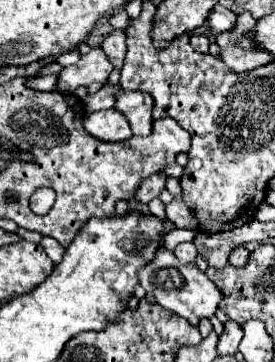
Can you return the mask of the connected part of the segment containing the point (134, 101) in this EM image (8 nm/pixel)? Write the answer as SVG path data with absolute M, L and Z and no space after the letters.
M121 90L115 94L115 110L119 110L135 136L147 136L151 134L151 108L153 108L153 98L145 92L127 92Z

